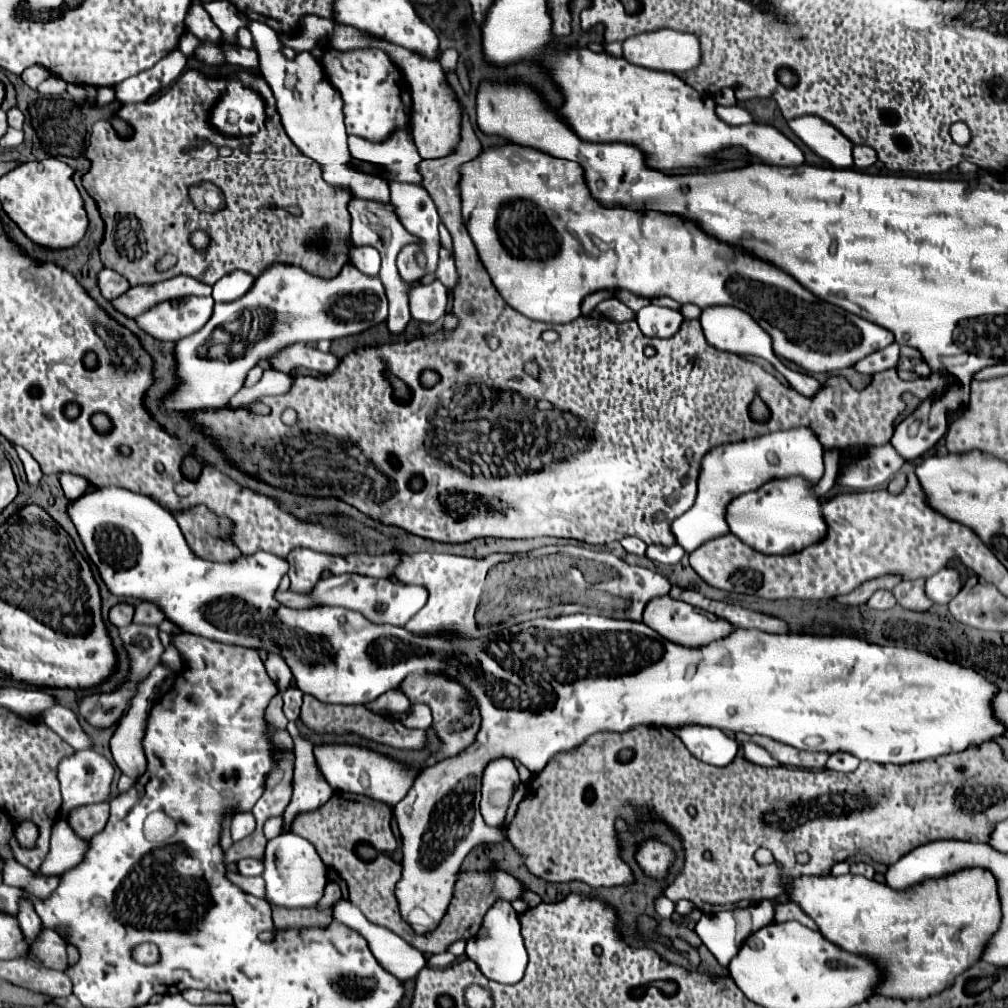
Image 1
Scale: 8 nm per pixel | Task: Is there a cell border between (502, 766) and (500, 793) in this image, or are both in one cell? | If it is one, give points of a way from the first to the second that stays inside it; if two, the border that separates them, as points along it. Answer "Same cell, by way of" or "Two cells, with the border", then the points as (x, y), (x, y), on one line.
Same cell, by way of (502, 793)

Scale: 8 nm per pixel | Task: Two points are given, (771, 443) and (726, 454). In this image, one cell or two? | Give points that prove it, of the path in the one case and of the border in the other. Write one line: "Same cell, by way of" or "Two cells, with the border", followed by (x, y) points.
Same cell, by way of (748, 455)

